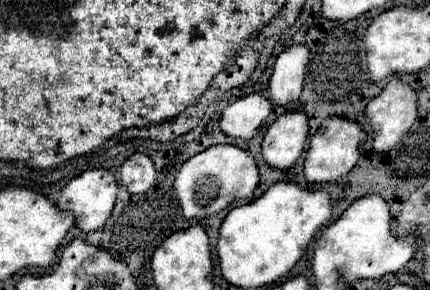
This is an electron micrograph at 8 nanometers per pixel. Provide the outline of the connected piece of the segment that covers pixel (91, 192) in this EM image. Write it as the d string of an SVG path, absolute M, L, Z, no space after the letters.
M87 170L81 176L73 178L61 192L59 192L59 200L57 200L57 208L63 212L71 212L75 216L75 226L81 232L95 232L99 230L105 220L111 216L113 204L115 204L115 196L117 196L117 182L115 176L107 170Z

